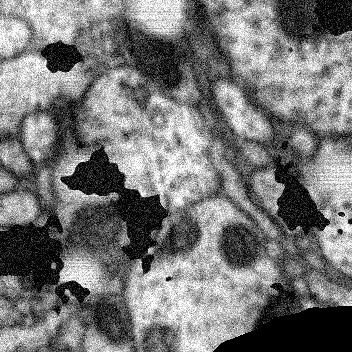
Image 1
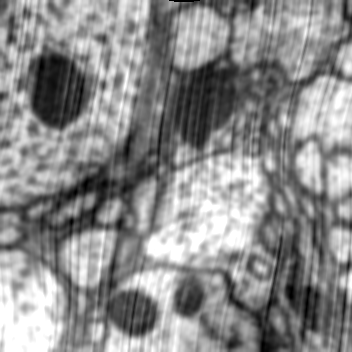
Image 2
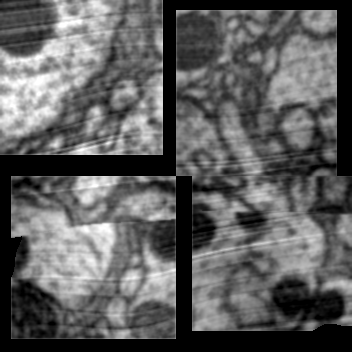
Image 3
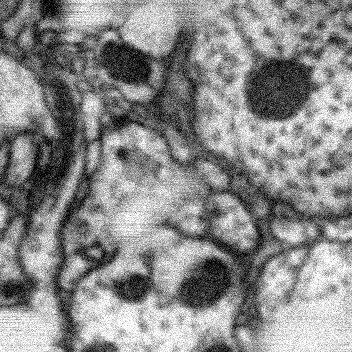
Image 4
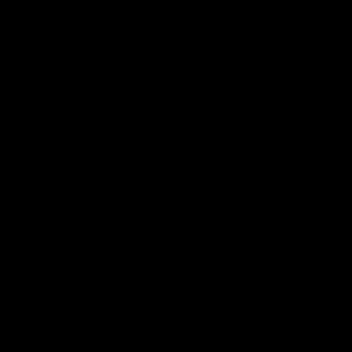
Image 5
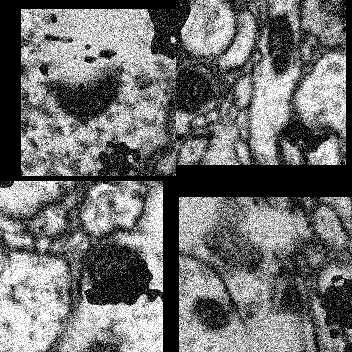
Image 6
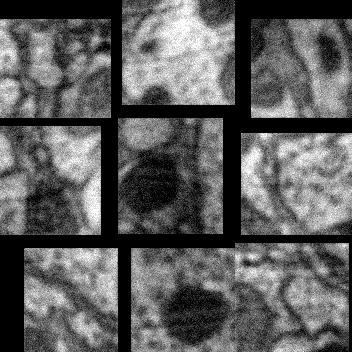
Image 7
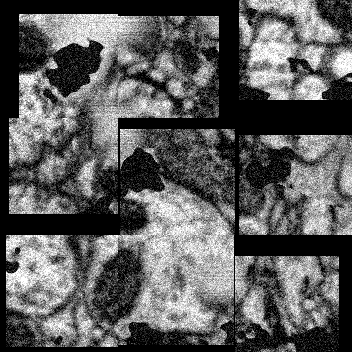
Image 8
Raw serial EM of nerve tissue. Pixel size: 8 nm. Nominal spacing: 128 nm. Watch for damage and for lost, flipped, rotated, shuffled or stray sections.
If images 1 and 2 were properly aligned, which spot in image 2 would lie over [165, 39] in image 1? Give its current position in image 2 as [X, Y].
[183, 126]

